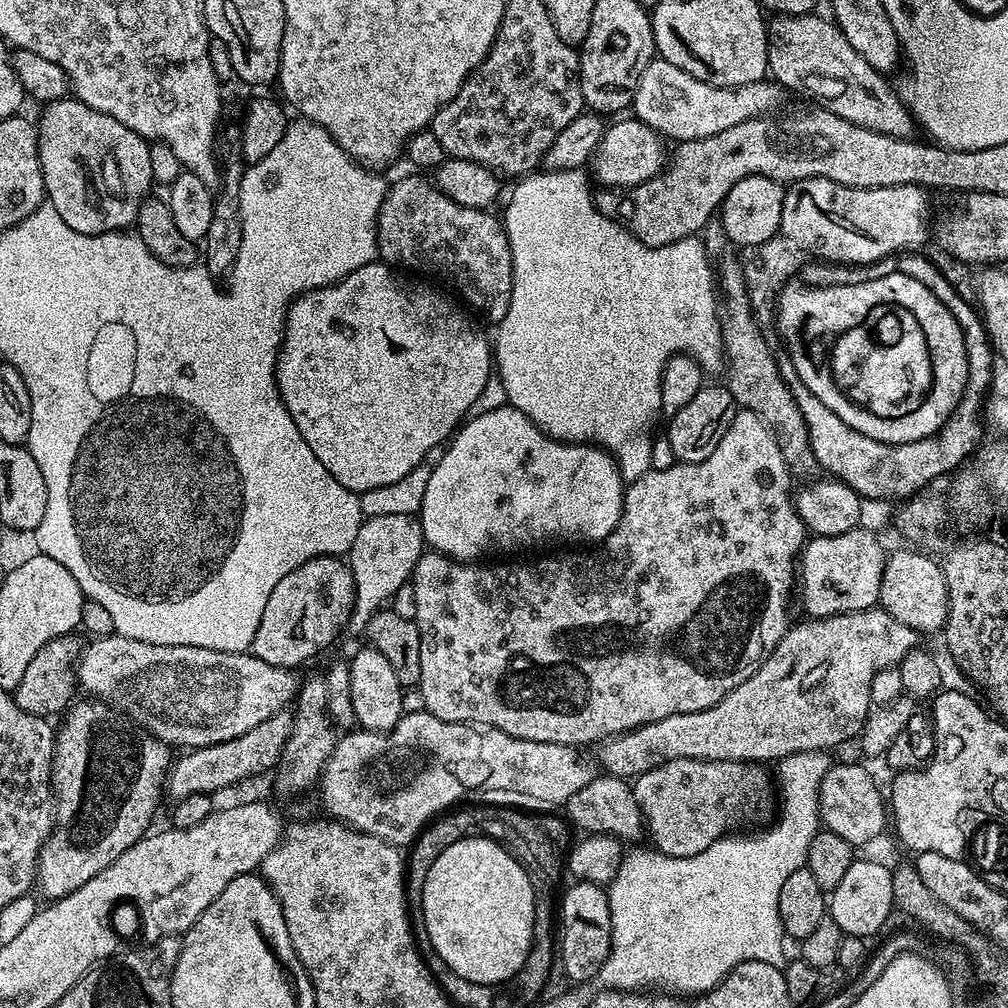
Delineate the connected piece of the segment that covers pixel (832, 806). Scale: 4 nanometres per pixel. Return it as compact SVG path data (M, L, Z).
M833 763L826 770L820 787L820 819L823 827L829 832L838 834L838 838L846 838L854 846L868 844L884 828L886 824L886 796L880 793L876 780L860 764L836 764Z

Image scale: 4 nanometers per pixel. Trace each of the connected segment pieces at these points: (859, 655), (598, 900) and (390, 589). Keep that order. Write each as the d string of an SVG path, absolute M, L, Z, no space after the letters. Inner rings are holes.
M879 606L867 608L864 612L847 612L837 616L827 616L821 620L808 618L803 622L805 624L793 623L788 631L784 633L784 637L778 642L776 649L760 663L758 670L754 670L754 674L750 674L750 678L746 678L746 682L742 682L737 688L730 690L730 694L723 696L714 706L710 706L706 710L694 710L690 714L670 714L670 718L658 718L658 722L643 724L640 728L632 728L629 732L619 732L617 736L610 736L606 740L599 741L597 748L600 749L596 752L597 761L595 760L595 763L597 765L600 763L604 767L601 769L607 775L635 778L646 774L650 770L654 770L658 766L662 766L666 762L674 762L682 758L694 758L695 760L742 760L745 762L769 762L768 760L773 760L773 762L779 762L792 753L833 750L832 748L846 743L847 740L855 741L859 737L864 720L868 716L868 709L872 704L870 688L874 676L886 668L897 667L905 654L912 648L917 647L918 633L910 630L910 626L902 626L902 622L890 618L890 614L886 614L884 609Z
M588 880L572 882L564 892L564 901L561 904L559 901L558 904L558 928L558 959L562 966L566 966L569 981L595 981L612 945L607 891L601 885L592 884Z
M387 514L366 518L358 528L351 550L346 553L346 562L355 582L355 604L346 625L347 633L363 635L373 614L385 601L393 599L411 579L418 558L426 550L424 531L419 517L406 514Z

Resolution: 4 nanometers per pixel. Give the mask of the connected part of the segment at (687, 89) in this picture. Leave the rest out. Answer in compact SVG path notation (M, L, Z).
M653 58L638 78L631 107L636 108L635 119L649 124L661 137L691 142L710 138L710 134L722 134L722 130L730 130L730 126L738 126L738 122L771 113L780 95L779 85L768 78L741 88L715 88L694 78L694 74L686 74L686 70L678 70L678 66L670 62Z

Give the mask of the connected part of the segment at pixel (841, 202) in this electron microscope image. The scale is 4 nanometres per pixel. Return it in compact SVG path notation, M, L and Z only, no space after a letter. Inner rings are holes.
M812 178L798 180L791 183L784 193L782 222L780 223L781 235L792 240L798 246L802 247L807 253L813 257L820 259L827 263L835 264L869 264L872 261L885 259L888 255L894 254L892 252L906 246L905 248L921 247L920 244L925 240L927 234L929 236L930 230L926 228L928 218L930 216L930 204L928 202L929 193L920 187L918 184L895 184L894 187L878 187L878 188L856 188L842 186L841 183L832 182L826 178Z

